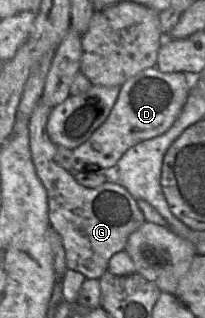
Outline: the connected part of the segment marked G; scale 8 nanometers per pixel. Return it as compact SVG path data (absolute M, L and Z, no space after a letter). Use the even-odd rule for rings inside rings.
M41 100L29 118L29 141L36 174L47 192L50 226L60 235L65 248L67 268L82 273L89 279L100 279L108 271L111 257L125 249L128 237L146 221L137 200L117 180L110 179L103 185L89 189L79 184L75 177L57 162L57 146L47 133L47 122L52 108Z

